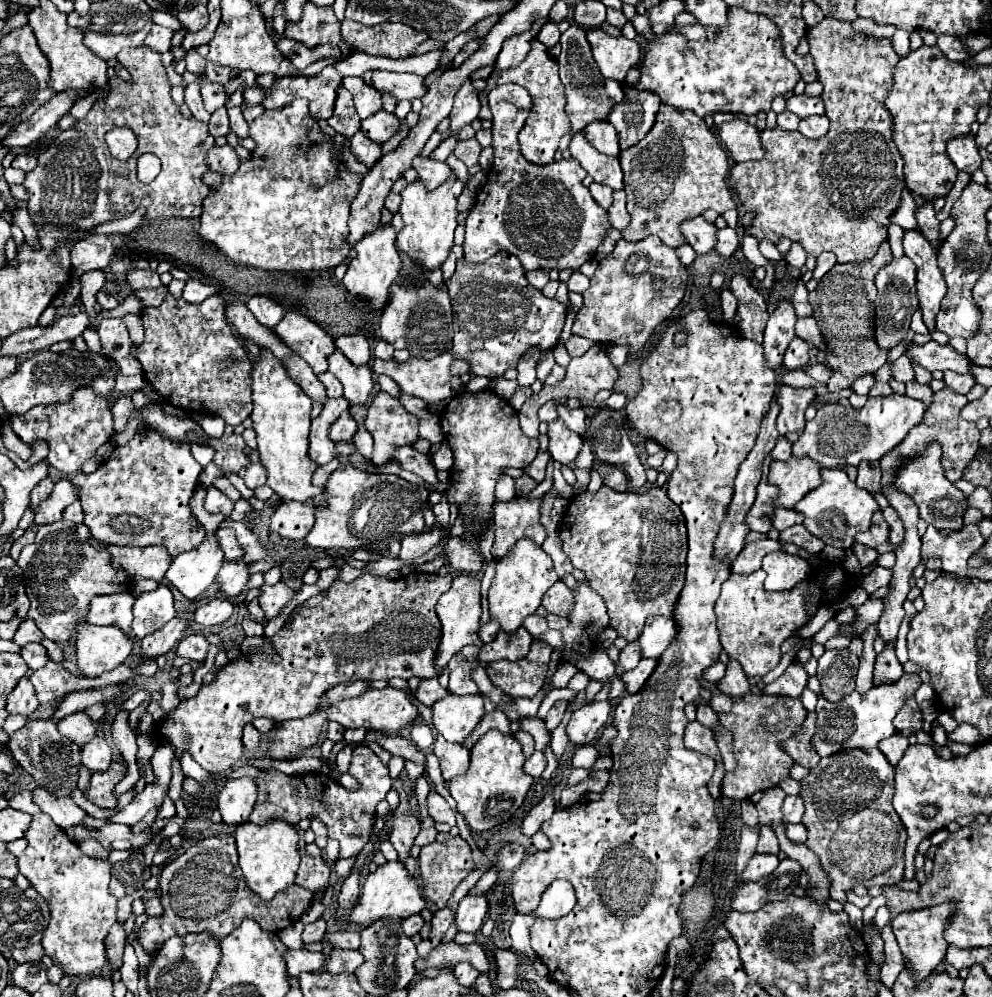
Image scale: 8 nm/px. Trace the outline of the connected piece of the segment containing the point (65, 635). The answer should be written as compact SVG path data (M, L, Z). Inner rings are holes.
M58 520L54 524L46 524L42 528L38 528L36 542L26 546L16 560L16 564L22 568L22 574L26 580L26 594L30 598L28 618L36 622L36 626L42 630L42 634L46 638L50 638L58 644L66 644L74 636L74 628L86 620L88 604L94 596L128 590L126 582L130 582L130 578L124 572L110 568L110 558L106 556L106 552L96 550L90 544L86 544L88 536L90 536L90 530L84 524L74 524L68 520Z

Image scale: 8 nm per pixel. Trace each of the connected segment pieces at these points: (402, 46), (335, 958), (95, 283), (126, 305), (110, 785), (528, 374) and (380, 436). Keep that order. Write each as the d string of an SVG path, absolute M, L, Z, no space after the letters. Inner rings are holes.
M352 20L342 22L342 36L346 38L350 50L362 50L368 54L390 58L404 58L412 54L418 44L428 38L426 32L414 30L402 22L364 26Z
M332 950L326 962L326 970L332 974L340 972L356 972L356 968L362 964L362 954L358 950Z
M94 270L94 272L88 272L88 274L82 276L82 294L80 294L80 298L82 298L82 304L84 304L86 314L90 318L88 326L94 328L94 330L96 330L96 316L94 316L96 298L94 298L94 294L98 290L102 290L104 284L106 284L106 274L102 270Z
M130 292L128 296L126 296L126 300L118 306L118 308L114 308L114 310L106 310L106 314L108 316L112 316L112 318L124 318L126 314L130 314L130 312L134 312L134 314L140 314L142 312L142 302L140 302L140 298L134 294L134 292Z
M112 762L106 772L92 774L92 780L88 784L88 800L100 808L114 810L118 804L118 798L114 794L114 786L126 776L126 772L128 772L126 764Z
M532 348L530 352L526 352L526 356L522 356L522 360L518 360L516 370L518 370L518 386L532 386L532 382L536 380L536 362L540 360L544 352L538 352L538 348Z
M386 392L374 396L368 408L366 428L374 438L372 462L378 466L390 458L394 448L412 444L418 438L418 418Z

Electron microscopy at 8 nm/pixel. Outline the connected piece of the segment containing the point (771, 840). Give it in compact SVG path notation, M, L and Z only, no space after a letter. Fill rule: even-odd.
M762 826L760 830L760 840L758 840L758 846L756 846L756 852L758 854L778 854L778 838L774 834L774 830L770 830L770 826Z

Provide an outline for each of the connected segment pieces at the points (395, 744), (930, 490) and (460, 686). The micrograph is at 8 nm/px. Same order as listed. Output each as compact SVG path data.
M368 732L366 734L366 740L368 742L376 742L378 746L382 746L384 750L388 750L390 754L394 756L402 756L406 760L412 760L412 762L418 762L418 764L424 764L424 754L420 750L414 748L414 744L400 736L400 734L382 734L382 732Z
M932 442L928 444L926 450L918 452L918 456L900 464L894 478L894 486L914 500L914 504L920 510L920 518L924 522L936 528L950 528L950 530L958 530L964 526L962 516L968 510L968 502L966 496L958 488L954 488L954 484L948 482L944 476L944 468L940 464L940 444Z
M466 646L460 652L456 652L452 656L452 660L448 662L448 672L450 672L450 684L448 690L452 694L476 694L478 686L472 682L470 672L472 668L478 664L478 646Z

